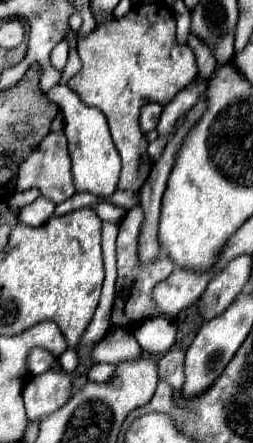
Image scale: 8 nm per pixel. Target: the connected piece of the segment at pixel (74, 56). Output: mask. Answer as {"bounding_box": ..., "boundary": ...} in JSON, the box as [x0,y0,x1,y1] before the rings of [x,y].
{"bounding_box":[61,48,81,82],"boundary":[[[73,48],[73,50],[69,52],[69,60],[67,60],[67,66],[65,66],[65,70],[63,70],[61,82],[67,82],[67,80],[69,80],[71,76],[75,76],[79,70],[81,70],[81,60],[79,60],[79,54],[77,54],[77,48]]]}

